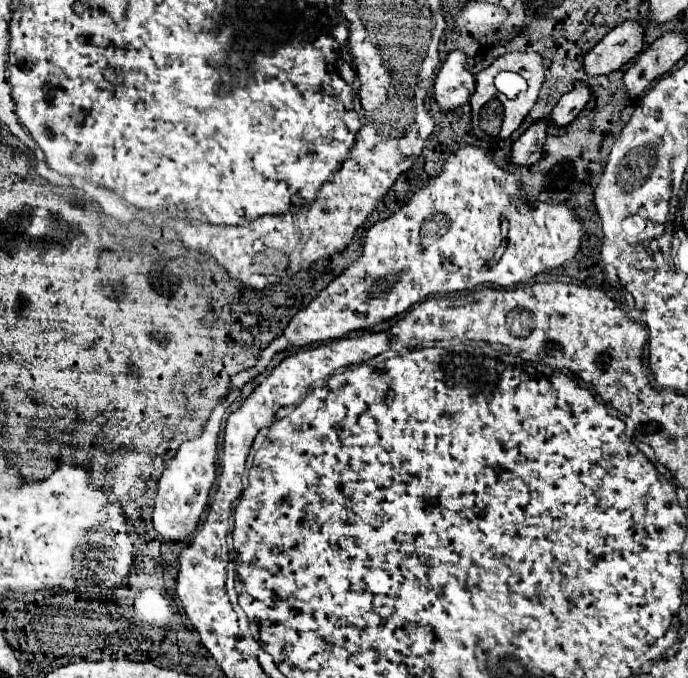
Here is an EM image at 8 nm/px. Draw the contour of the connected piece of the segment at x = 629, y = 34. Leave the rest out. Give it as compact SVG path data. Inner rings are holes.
M614 27L590 53L584 57L584 69L588 75L604 75L620 69L632 57L642 51L644 27L638 31L622 31Z

